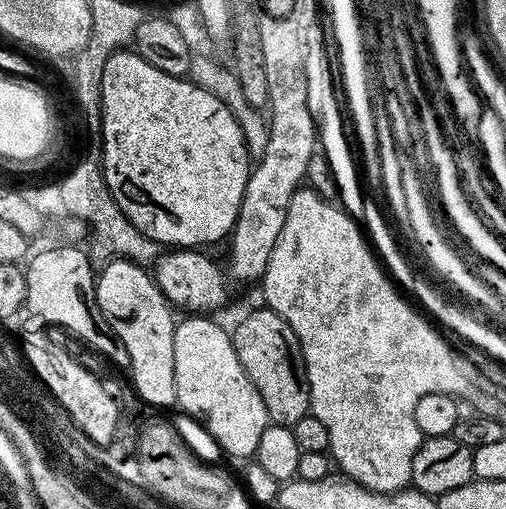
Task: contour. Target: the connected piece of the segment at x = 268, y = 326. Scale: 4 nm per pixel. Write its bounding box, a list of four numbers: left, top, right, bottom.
[232,310,310,428]

